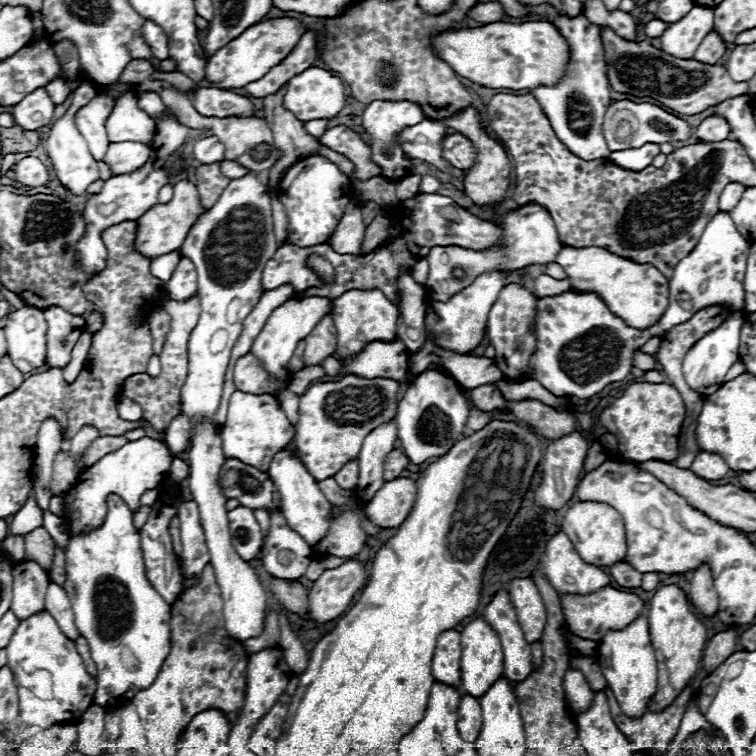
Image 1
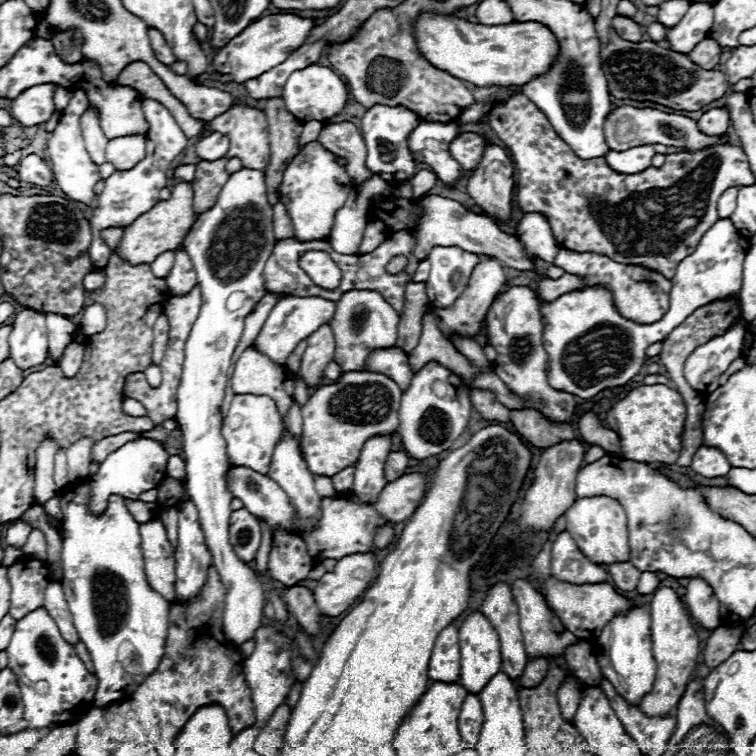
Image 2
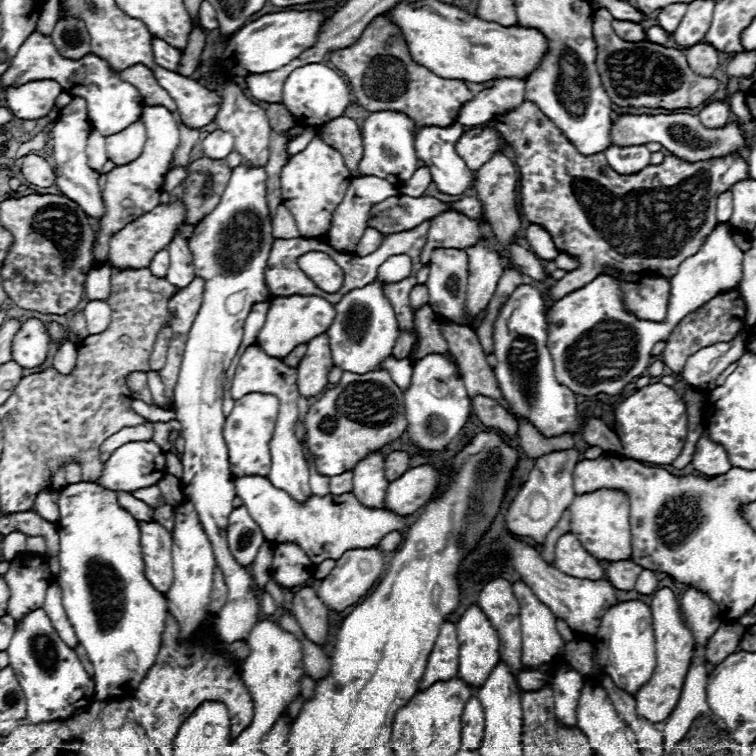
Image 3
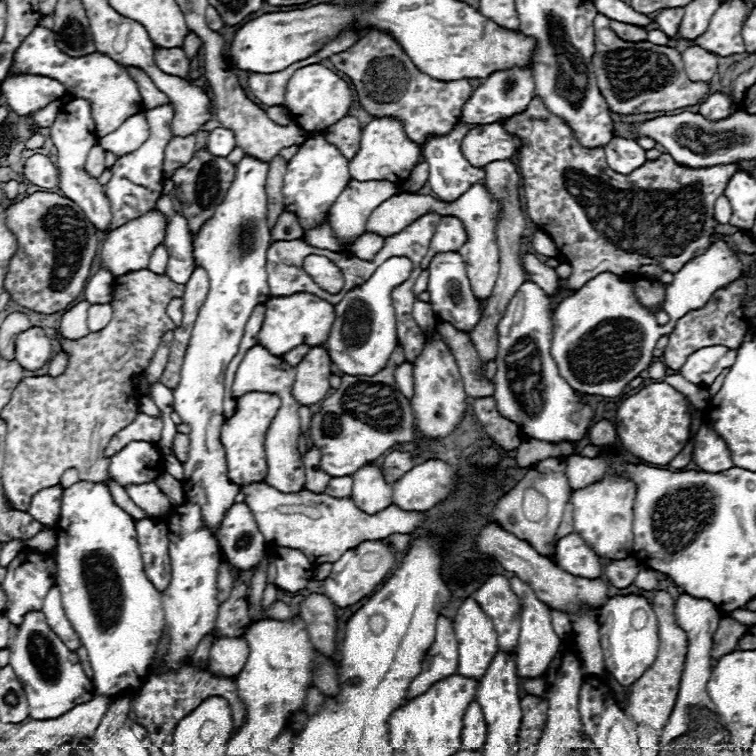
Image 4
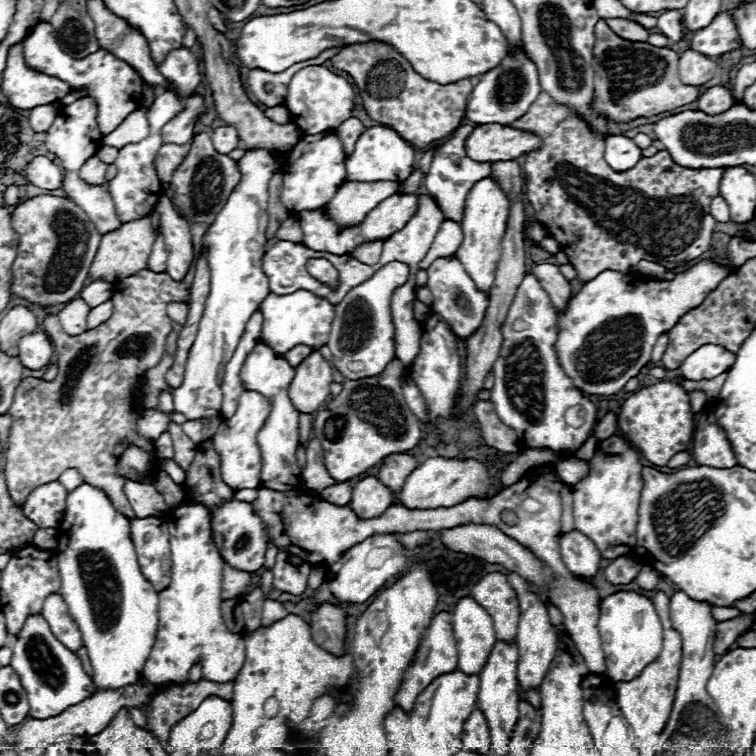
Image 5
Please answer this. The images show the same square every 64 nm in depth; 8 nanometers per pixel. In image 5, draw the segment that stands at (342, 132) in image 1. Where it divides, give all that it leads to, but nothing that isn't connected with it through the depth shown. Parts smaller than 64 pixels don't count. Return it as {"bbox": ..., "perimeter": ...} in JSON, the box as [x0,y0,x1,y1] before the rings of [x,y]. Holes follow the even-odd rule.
{"bbox":[334,118,364,156],"perimeter":[[[348,118],[348,120],[344,120],[336,130],[334,130],[334,134],[340,138],[340,142],[342,142],[342,146],[344,146],[344,152],[346,152],[346,156],[350,156],[352,152],[354,152],[354,144],[356,144],[356,140],[358,140],[358,136],[364,132],[364,126],[362,126],[362,122],[358,120],[358,118]]]}

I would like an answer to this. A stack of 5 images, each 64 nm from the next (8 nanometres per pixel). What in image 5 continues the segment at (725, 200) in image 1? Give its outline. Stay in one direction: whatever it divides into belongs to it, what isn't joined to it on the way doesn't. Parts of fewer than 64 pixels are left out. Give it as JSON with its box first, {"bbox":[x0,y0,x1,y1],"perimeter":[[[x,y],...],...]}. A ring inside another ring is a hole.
{"bbox":[710,196,730,222],"perimeter":[[[716,196],[710,204],[710,214],[714,216],[714,220],[718,222],[728,222],[730,220],[730,208],[726,204],[726,200],[722,196]]]}

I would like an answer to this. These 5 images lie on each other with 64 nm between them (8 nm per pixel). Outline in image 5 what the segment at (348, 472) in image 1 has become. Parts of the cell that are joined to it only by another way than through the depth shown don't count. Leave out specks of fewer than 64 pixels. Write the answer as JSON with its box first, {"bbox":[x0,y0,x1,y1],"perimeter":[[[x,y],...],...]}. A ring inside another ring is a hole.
{"bbox":[318,482,352,504],"perimeter":[[[336,482],[328,488],[324,488],[318,496],[322,496],[324,500],[334,500],[334,504],[348,504],[350,496],[352,496],[352,486],[350,482]]]}

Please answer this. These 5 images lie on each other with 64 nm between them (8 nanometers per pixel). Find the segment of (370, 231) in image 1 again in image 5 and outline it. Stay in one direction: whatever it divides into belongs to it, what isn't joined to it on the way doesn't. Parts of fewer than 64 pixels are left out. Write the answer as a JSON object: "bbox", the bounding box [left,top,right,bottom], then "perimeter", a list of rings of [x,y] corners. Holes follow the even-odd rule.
{"bbox":[352,240,382,264],"perimeter":[[[374,240],[374,242],[364,242],[364,244],[360,244],[354,252],[352,252],[352,256],[356,258],[356,260],[360,260],[360,262],[364,262],[364,264],[376,264],[378,262],[378,256],[380,256],[380,252],[382,252],[382,240]]]}

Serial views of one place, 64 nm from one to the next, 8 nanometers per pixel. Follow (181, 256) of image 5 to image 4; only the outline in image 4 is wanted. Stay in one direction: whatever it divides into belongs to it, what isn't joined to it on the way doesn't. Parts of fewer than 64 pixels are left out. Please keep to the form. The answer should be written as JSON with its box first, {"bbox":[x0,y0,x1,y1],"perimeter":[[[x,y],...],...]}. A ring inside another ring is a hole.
{"bbox":[156,196,194,284],"perimeter":[[[170,196],[158,198],[156,208],[170,216],[170,224],[166,230],[164,246],[168,250],[168,268],[166,276],[176,284],[186,284],[194,272],[194,256],[192,256],[192,234],[188,230],[188,222],[184,216],[176,214],[172,208]]]}

